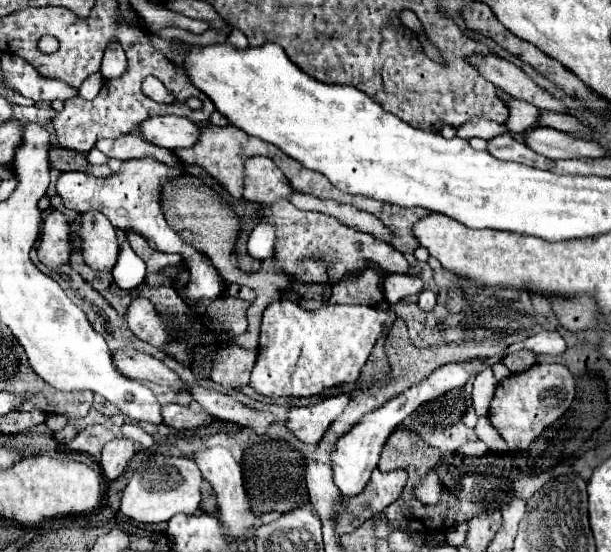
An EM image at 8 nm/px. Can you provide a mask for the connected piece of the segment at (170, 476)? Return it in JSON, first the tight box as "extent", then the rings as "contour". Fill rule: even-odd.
{"extent":[120,457,202,523],"contour":[[[152,457],[140,465],[140,469],[130,477],[122,501],[120,511],[138,521],[138,523],[166,523],[176,513],[196,513],[200,507],[200,483],[202,473],[194,461],[186,457]]]}

